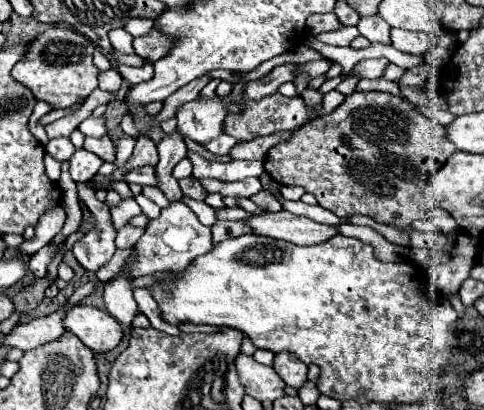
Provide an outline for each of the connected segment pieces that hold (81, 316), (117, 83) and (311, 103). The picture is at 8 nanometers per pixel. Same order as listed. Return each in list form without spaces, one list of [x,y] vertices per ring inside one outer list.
[[[91,305],[71,307],[63,317],[63,327],[93,351],[109,351],[117,347],[123,335],[121,325],[111,319],[109,313]]]
[[[107,69],[99,73],[99,89],[103,91],[117,91],[121,87],[121,81],[123,77],[115,69]]]
[[[305,87],[303,89],[303,99],[307,101],[307,107],[309,109],[313,109],[313,107],[317,107],[317,105],[321,105],[321,99],[323,99],[323,93],[319,91],[319,89],[313,89],[313,87]]]

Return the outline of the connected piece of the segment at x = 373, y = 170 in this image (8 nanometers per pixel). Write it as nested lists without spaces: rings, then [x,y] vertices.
[[[371,91],[345,97],[335,111],[315,117],[297,129],[289,139],[273,145],[263,165],[273,181],[303,187],[307,193],[317,197],[321,207],[329,209],[341,219],[361,213],[393,227],[407,227],[415,219],[431,219],[439,227],[445,227],[445,219],[449,215],[437,205],[425,203],[423,185],[427,185],[427,177],[431,177],[433,169],[439,169],[443,159],[447,159],[451,153],[455,153],[455,145],[443,141],[443,125],[427,119],[423,113],[413,109],[411,103],[405,103],[405,99]]]

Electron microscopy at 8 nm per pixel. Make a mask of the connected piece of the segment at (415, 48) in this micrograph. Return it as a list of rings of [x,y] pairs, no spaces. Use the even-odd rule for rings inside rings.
[[[391,29],[391,43],[395,49],[411,55],[425,55],[435,45],[435,35],[425,31],[407,31],[407,29]]]

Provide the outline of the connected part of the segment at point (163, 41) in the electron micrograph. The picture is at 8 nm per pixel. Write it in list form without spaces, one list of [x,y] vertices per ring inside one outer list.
[[[151,29],[147,35],[133,39],[133,47],[139,57],[145,57],[149,61],[157,61],[171,49],[171,39],[157,33],[155,29]]]

